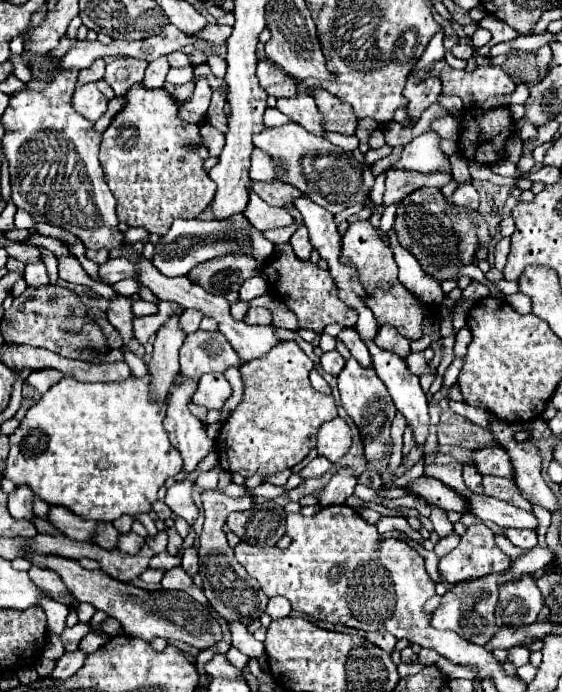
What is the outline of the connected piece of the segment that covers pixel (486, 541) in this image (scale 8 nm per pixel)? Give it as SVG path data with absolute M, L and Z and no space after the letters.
M479 522L471 524L459 546L439 560L439 572L449 584L459 584L469 578L503 572L509 564L511 560L495 546L493 530Z

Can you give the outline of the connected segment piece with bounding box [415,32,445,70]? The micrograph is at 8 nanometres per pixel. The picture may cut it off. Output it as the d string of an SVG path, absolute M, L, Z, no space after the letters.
M439 32L439 34L435 34L433 40L429 42L429 46L427 46L427 50L423 52L421 60L417 62L415 70L427 70L435 60L443 60L443 56L445 56L445 50L443 50L443 32Z

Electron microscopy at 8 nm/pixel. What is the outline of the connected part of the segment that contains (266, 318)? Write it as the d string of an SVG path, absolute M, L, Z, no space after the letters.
M249 308L243 320L247 324L271 324L271 312L267 308Z

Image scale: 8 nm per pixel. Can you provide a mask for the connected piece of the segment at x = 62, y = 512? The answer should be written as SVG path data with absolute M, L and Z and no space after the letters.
M51 506L47 514L47 522L59 528L65 536L73 540L89 540L95 532L95 520L83 520L81 516L75 516L71 510L63 506Z

